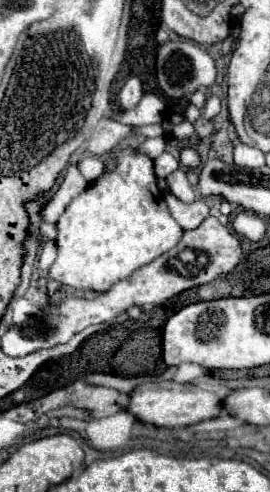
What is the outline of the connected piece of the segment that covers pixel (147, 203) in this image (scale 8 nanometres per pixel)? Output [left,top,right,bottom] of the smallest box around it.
[48,147,182,293]

